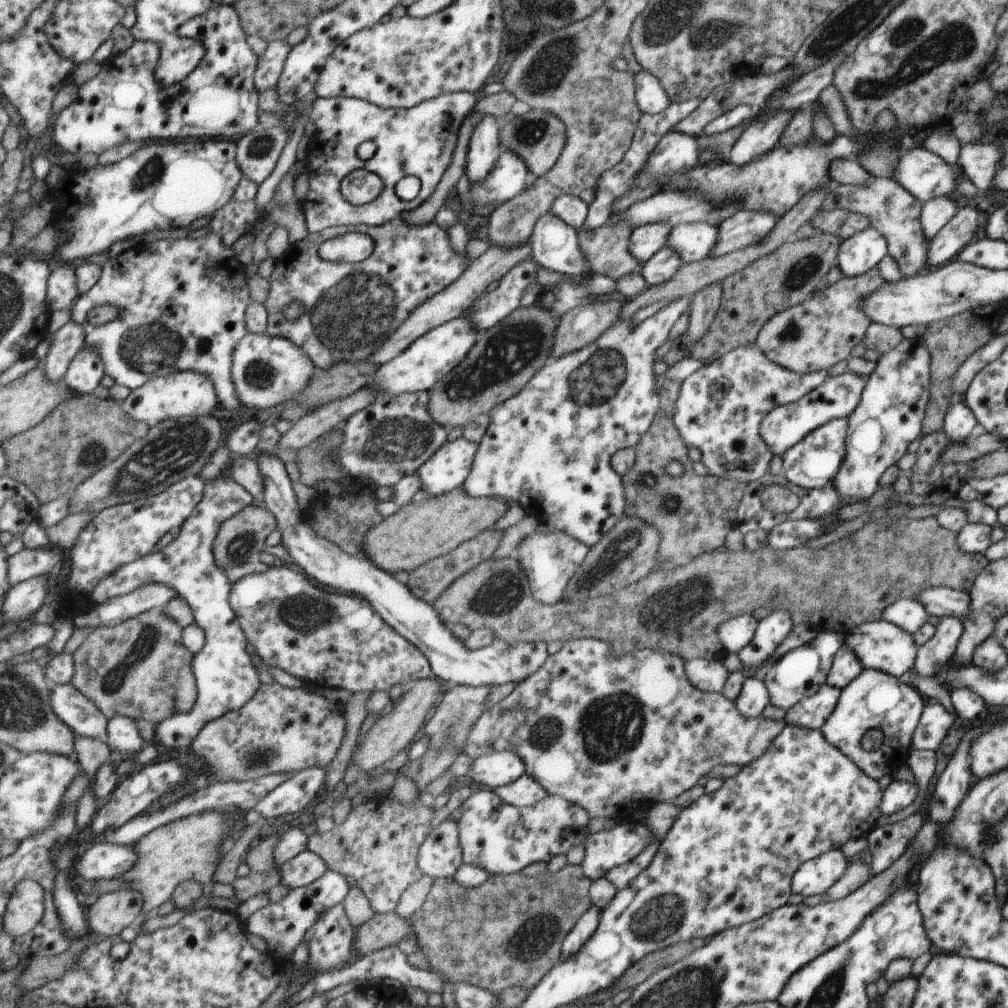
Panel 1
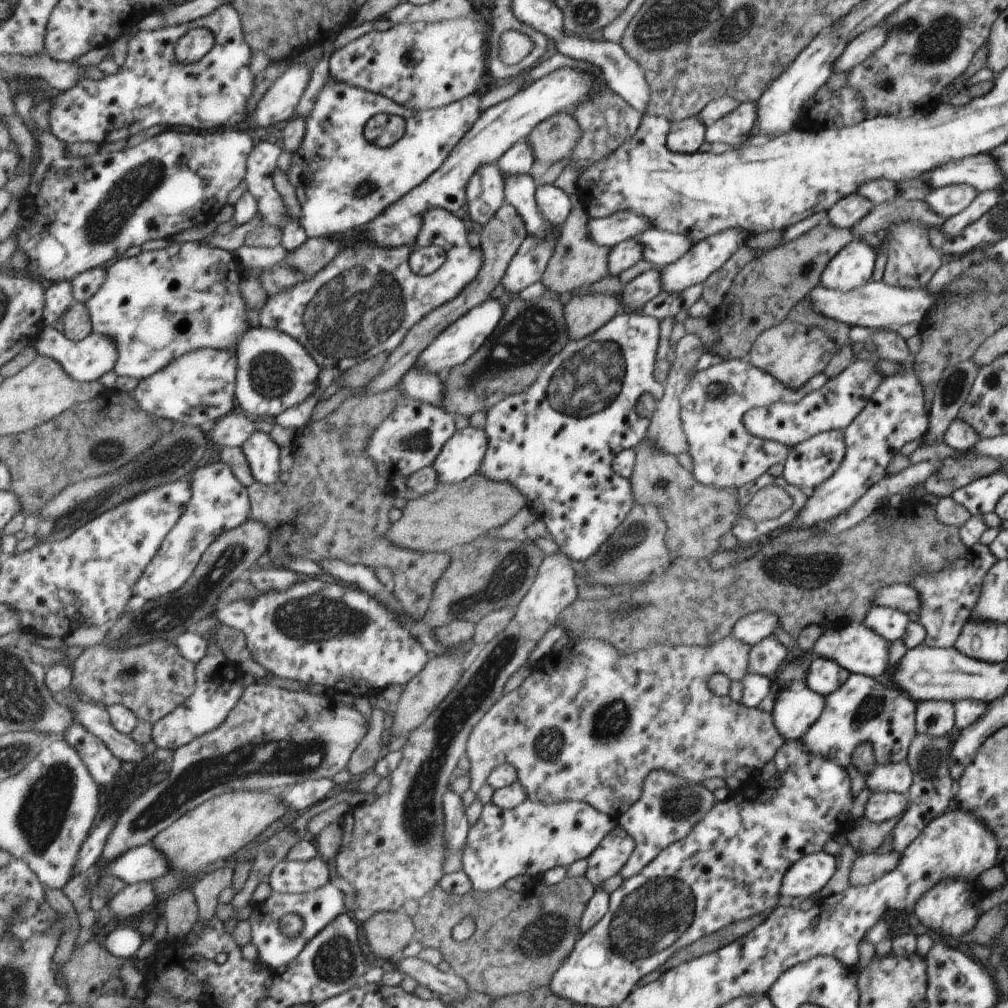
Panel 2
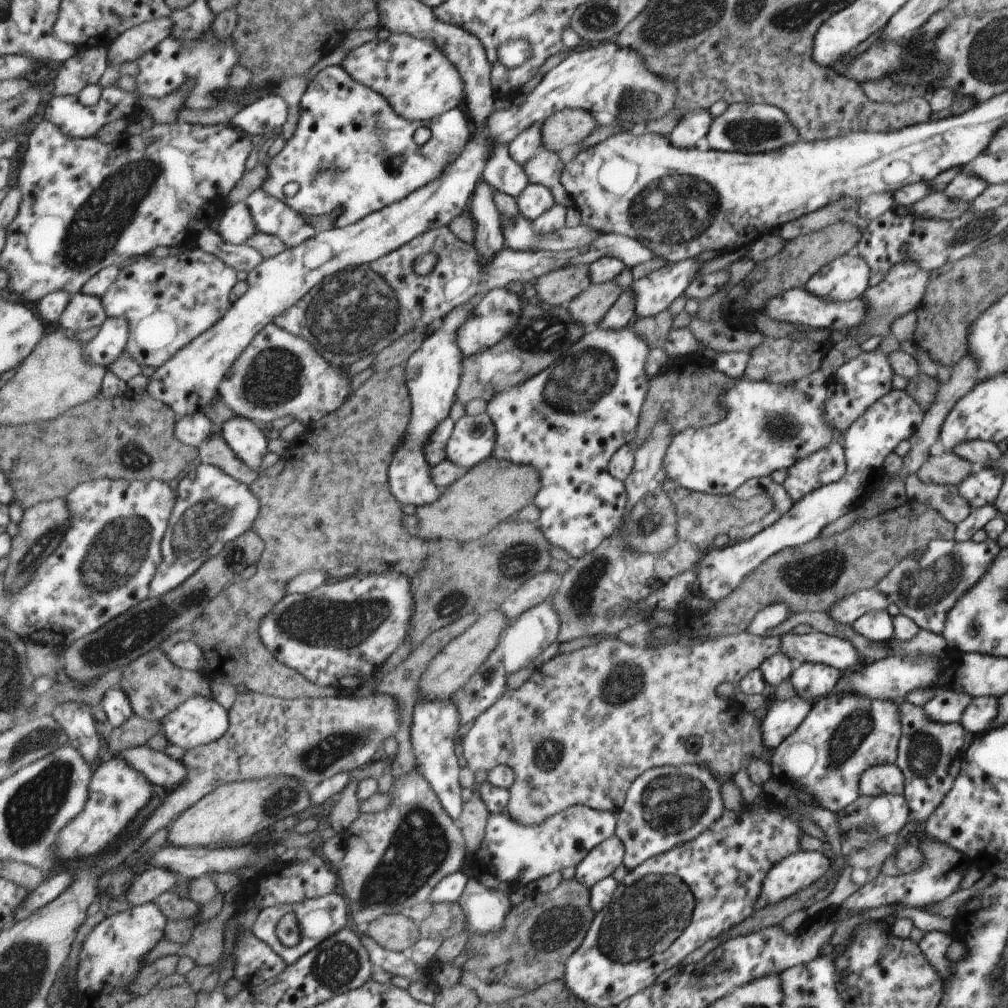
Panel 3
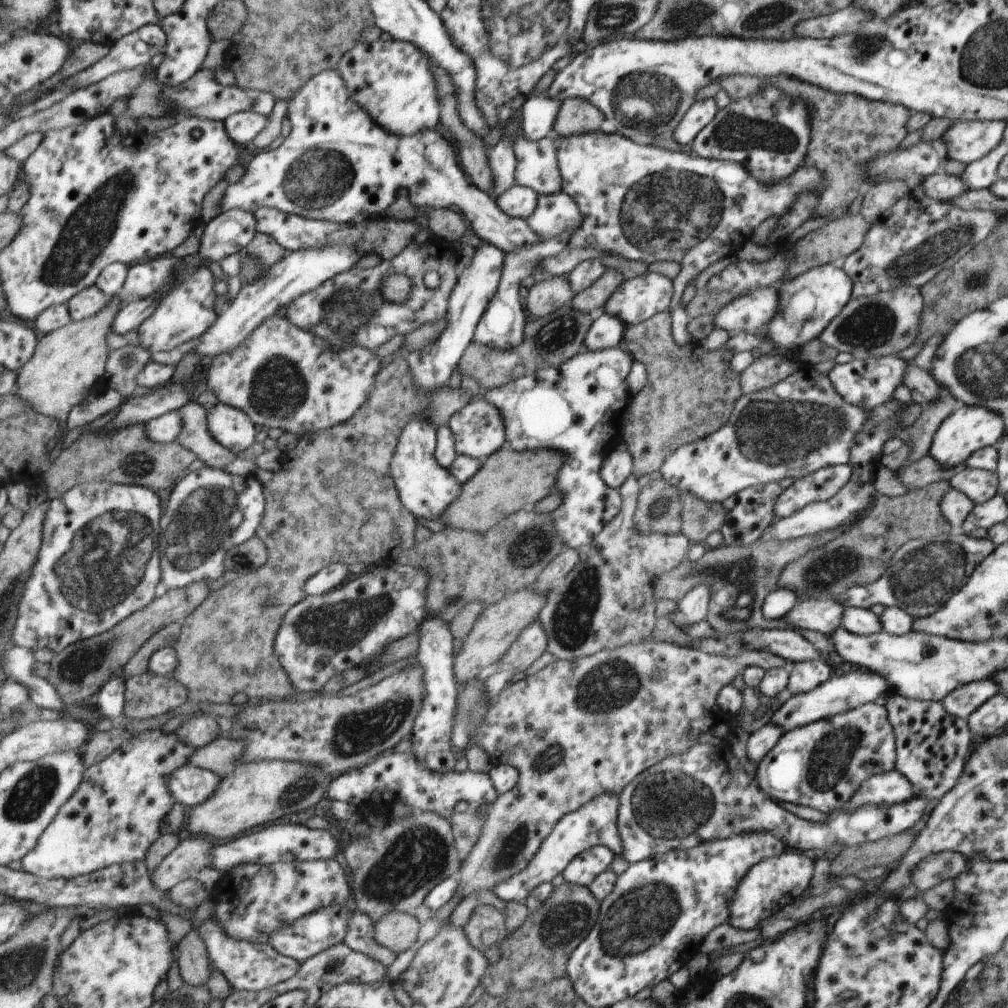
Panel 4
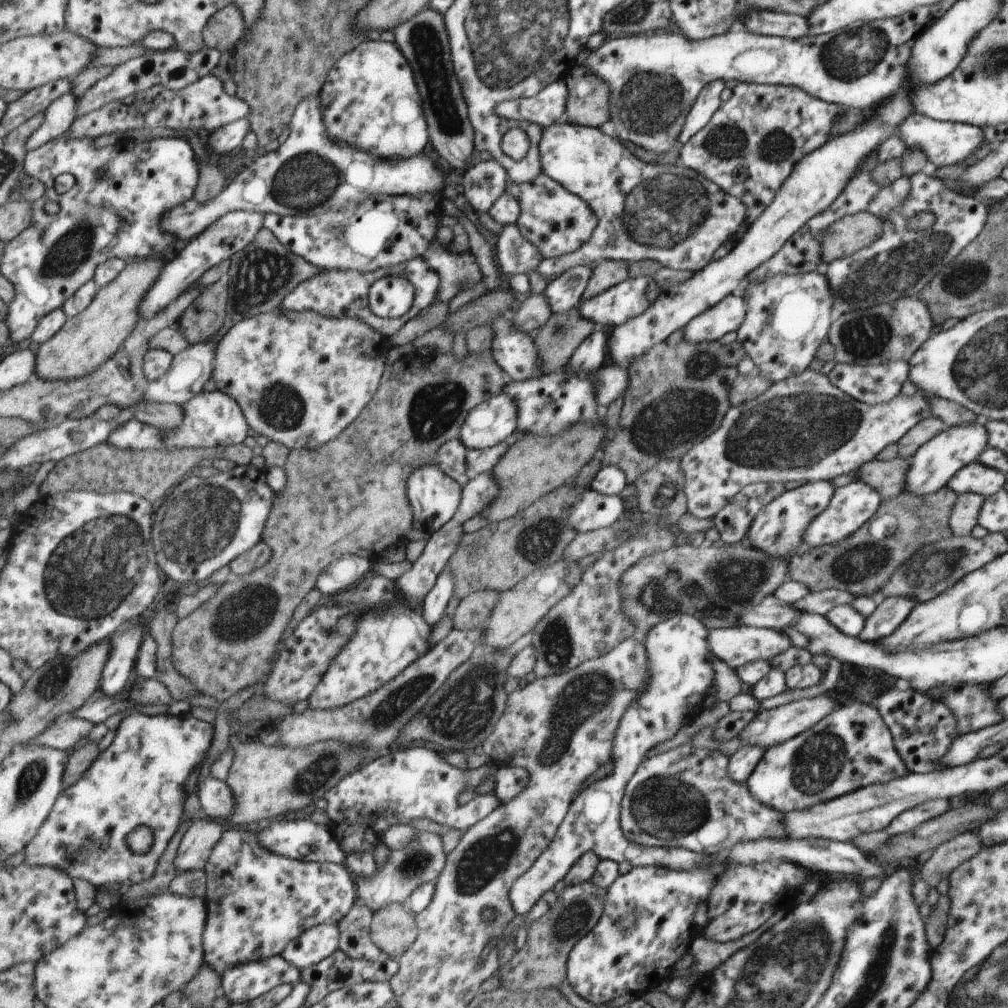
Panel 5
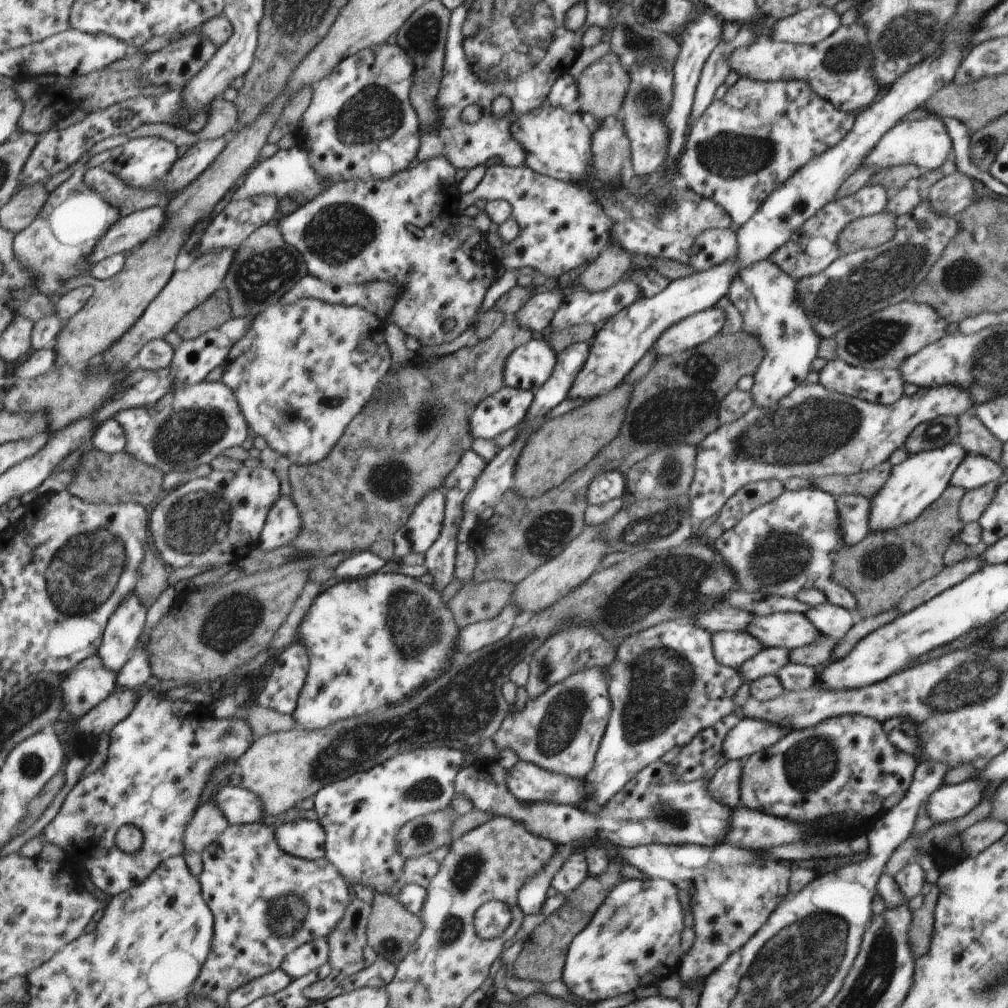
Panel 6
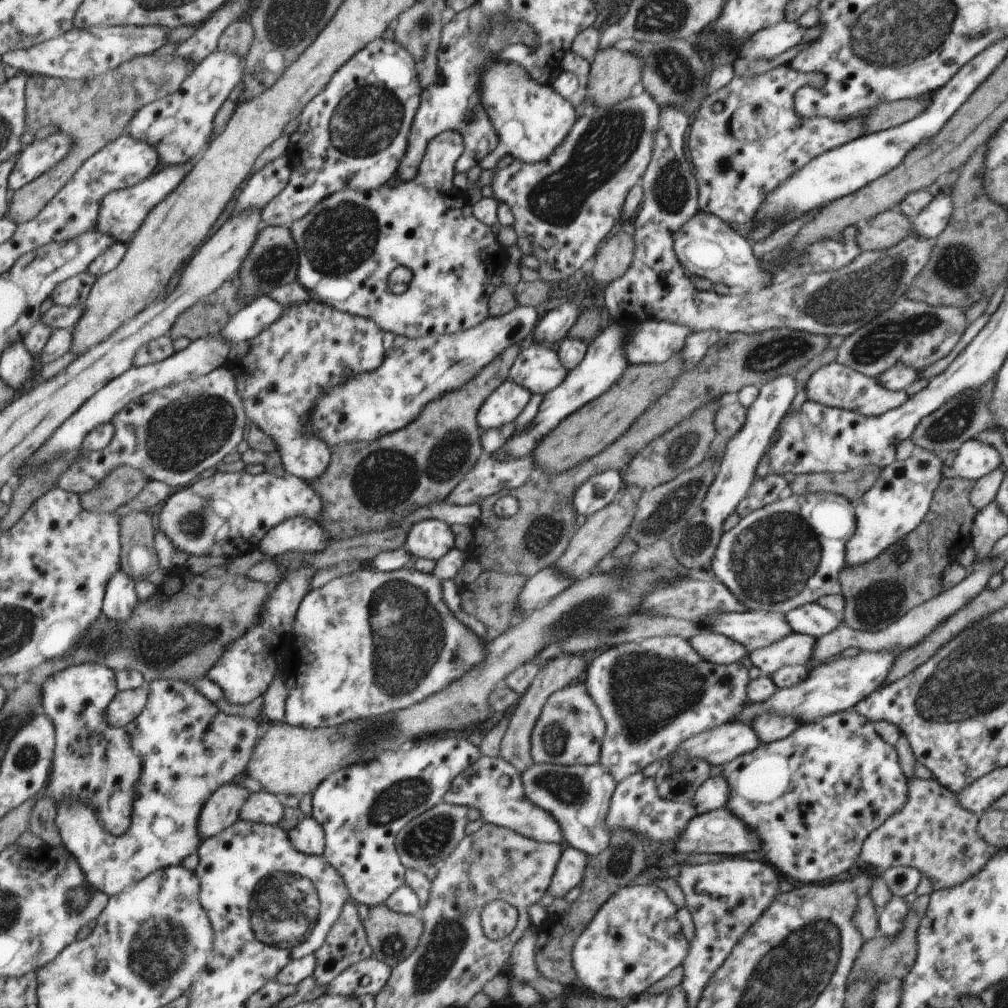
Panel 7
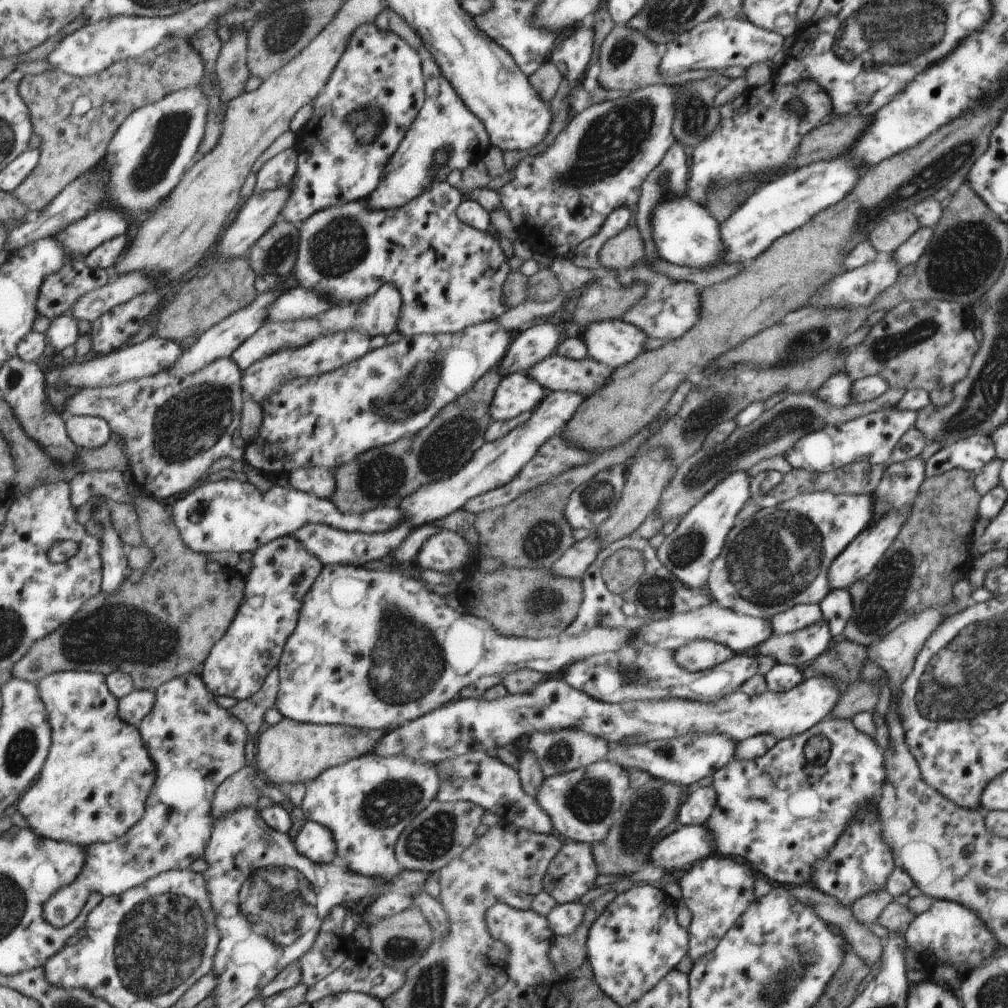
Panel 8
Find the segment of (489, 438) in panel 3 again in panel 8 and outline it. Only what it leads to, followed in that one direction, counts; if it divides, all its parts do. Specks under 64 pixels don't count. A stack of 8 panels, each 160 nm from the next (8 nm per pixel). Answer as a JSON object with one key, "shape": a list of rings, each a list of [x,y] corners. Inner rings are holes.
{"shape":[[[527,372],[507,375],[501,381],[494,396],[494,402],[491,405],[490,413],[493,421],[510,421],[516,419],[520,414],[534,412],[546,398],[547,390],[533,376]]]}

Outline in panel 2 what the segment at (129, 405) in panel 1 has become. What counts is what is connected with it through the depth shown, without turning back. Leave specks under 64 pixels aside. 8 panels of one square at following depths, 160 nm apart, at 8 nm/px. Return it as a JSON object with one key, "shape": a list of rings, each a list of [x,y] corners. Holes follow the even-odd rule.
{"shape":[[[194,350],[163,367],[151,378],[144,378],[133,390],[142,409],[153,415],[165,417],[179,424],[205,428],[236,410],[234,398],[238,376],[238,350]]]}

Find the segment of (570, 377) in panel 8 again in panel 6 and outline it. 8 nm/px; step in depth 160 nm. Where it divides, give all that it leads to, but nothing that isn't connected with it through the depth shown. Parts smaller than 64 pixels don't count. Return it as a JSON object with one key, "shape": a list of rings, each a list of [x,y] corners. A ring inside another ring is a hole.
{"shape":[[[535,336],[507,358],[505,384],[535,393],[546,385],[556,365],[555,352],[547,346],[546,337]]]}

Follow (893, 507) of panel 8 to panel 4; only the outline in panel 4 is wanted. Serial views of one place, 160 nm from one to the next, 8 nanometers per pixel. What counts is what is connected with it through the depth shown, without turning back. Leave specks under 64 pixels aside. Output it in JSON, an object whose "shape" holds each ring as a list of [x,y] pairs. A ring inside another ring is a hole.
{"shape":[[[961,405],[939,424],[937,431],[933,434],[927,455],[933,458],[939,466],[957,470],[963,466],[972,453],[975,453],[975,450],[996,445],[1005,433],[1005,428],[1003,416],[981,406]]]}

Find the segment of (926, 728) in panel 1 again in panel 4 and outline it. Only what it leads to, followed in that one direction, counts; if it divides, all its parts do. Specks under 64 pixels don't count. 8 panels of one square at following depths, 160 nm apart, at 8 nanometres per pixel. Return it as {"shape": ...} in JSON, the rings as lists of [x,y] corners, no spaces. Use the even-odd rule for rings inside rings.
{"shape":[[[983,680],[983,682],[967,682],[967,685],[959,686],[958,689],[951,690],[947,697],[941,701],[943,710],[951,718],[959,718],[967,721],[967,718],[977,709],[985,700],[999,693],[999,686],[993,680]]]}

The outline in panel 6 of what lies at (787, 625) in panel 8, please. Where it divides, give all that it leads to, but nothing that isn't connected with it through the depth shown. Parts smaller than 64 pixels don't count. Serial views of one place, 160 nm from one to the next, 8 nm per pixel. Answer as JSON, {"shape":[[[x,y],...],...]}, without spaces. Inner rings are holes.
{"shape":[[[828,601],[803,612],[807,622],[815,626],[821,635],[835,641],[842,638],[854,625],[856,616],[845,608],[830,604]]]}

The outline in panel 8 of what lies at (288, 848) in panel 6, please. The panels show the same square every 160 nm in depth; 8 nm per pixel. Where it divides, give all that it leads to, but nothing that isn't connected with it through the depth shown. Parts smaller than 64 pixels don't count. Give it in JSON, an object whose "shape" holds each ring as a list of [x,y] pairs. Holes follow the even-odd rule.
{"shape":[[[307,820],[294,842],[303,856],[315,862],[337,862],[338,844],[334,832],[323,823]]]}

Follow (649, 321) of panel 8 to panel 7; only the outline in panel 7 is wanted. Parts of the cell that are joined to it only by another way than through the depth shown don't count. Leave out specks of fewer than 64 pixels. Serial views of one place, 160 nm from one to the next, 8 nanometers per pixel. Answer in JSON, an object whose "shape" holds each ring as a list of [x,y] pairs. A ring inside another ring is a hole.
{"shape":[[[673,106],[659,107],[659,123],[655,128],[654,144],[651,148],[650,165],[646,167],[647,176],[642,175],[641,188],[643,198],[634,215],[633,232],[635,240],[635,255],[630,270],[619,279],[609,282],[602,288],[605,308],[609,312],[609,319],[616,322],[632,322],[663,320],[671,324],[681,324],[696,333],[709,328],[717,330],[719,339],[725,340],[732,333],[761,333],[771,329],[797,330],[819,336],[849,335],[859,325],[871,321],[873,316],[889,310],[892,305],[903,297],[909,285],[913,282],[923,266],[929,261],[933,244],[929,238],[917,238],[917,232],[912,230],[898,245],[890,249],[877,251],[862,251],[849,264],[843,264],[839,270],[829,270],[809,273],[800,277],[790,277],[785,282],[775,282],[763,290],[749,290],[743,296],[720,296],[712,290],[706,292],[695,290],[689,282],[688,275],[680,266],[673,253],[673,234],[679,230],[683,222],[687,222],[697,209],[696,183],[692,174],[692,167],[685,151],[685,137],[688,133],[688,117],[673,108]]]}

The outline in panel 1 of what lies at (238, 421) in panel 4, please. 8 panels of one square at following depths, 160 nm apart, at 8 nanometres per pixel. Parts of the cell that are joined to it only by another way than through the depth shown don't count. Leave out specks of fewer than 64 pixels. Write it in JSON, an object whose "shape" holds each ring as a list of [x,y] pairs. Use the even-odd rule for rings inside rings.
{"shape":[[[261,452],[256,460],[265,479],[264,505],[277,517],[277,529],[282,532],[281,544],[285,546],[293,562],[305,570],[311,578],[315,578],[319,584],[331,586],[341,593],[366,598],[399,634],[423,651],[430,659],[435,677],[439,680],[449,685],[460,683],[474,687],[501,686],[507,682],[519,684],[545,664],[549,656],[545,641],[521,642],[519,646],[509,648],[495,644],[479,650],[468,650],[464,641],[458,639],[453,629],[447,626],[436,605],[417,598],[406,584],[395,580],[391,572],[376,565],[367,555],[348,553],[335,543],[319,536],[310,524],[304,522],[293,482],[281,458],[272,453]]]}

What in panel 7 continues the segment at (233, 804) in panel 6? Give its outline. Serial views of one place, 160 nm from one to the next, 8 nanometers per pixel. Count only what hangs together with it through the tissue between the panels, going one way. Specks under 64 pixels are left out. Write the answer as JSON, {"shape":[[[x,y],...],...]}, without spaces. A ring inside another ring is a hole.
{"shape":[[[259,791],[252,793],[243,808],[239,818],[247,822],[257,822],[263,824],[279,824],[285,816],[285,808],[281,800],[272,793]]]}

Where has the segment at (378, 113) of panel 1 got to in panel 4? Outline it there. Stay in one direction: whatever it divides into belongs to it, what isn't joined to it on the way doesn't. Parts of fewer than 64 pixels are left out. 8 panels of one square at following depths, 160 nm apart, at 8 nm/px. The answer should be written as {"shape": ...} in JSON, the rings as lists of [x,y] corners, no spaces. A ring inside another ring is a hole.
{"shape":[[[325,70],[311,78],[288,104],[287,117],[292,126],[291,133],[277,149],[261,152],[251,160],[245,167],[243,179],[230,185],[228,192],[225,192],[220,212],[239,208],[254,214],[259,208],[269,206],[302,218],[331,220],[341,224],[360,223],[362,219],[373,217],[375,212],[385,212],[391,204],[395,204],[401,190],[407,190],[415,207],[458,209],[482,241],[499,246],[506,254],[547,242],[548,236],[535,232],[526,219],[511,217],[490,194],[472,183],[457,162],[453,144],[445,140],[447,136],[440,127],[408,136],[393,136],[385,132],[373,124],[361,102],[353,100],[351,90],[347,88],[347,82],[339,70]]]}

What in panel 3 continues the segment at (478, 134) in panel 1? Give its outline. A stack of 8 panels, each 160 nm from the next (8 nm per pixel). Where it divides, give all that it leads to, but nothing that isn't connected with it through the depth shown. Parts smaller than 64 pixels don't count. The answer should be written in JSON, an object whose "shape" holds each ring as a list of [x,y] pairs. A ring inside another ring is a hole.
{"shape":[[[483,180],[469,204],[472,218],[476,221],[476,239],[473,246],[478,250],[483,263],[490,263],[507,248],[494,190],[492,185]]]}

